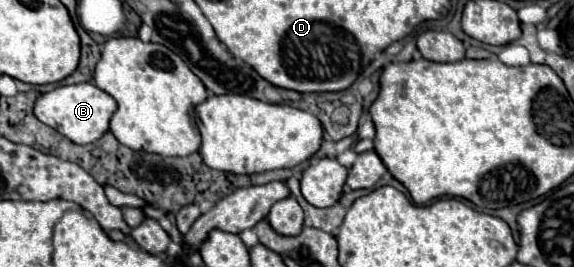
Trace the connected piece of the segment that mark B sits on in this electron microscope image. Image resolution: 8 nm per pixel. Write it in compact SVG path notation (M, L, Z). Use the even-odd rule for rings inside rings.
M94 82L58 86L52 92L42 94L34 104L36 118L44 122L46 126L58 130L62 136L66 136L74 144L96 142L104 132L108 132L108 124L114 112L116 112L116 100L104 90L100 90Z

